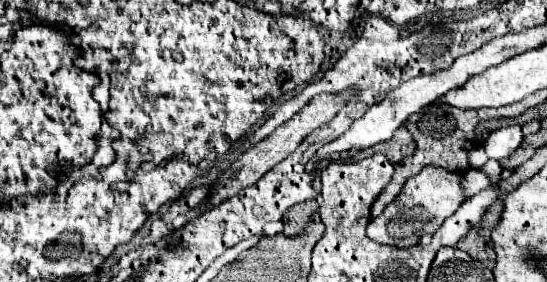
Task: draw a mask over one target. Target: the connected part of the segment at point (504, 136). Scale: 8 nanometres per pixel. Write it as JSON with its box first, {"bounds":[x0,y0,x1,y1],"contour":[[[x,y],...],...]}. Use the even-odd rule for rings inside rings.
{"bounds":[483,126,523,160],"contour":[[[505,126],[505,128],[499,128],[495,132],[489,134],[489,138],[483,142],[483,148],[487,152],[489,158],[493,160],[503,160],[507,158],[513,150],[517,150],[517,146],[521,144],[523,140],[523,130],[521,126]]]}

